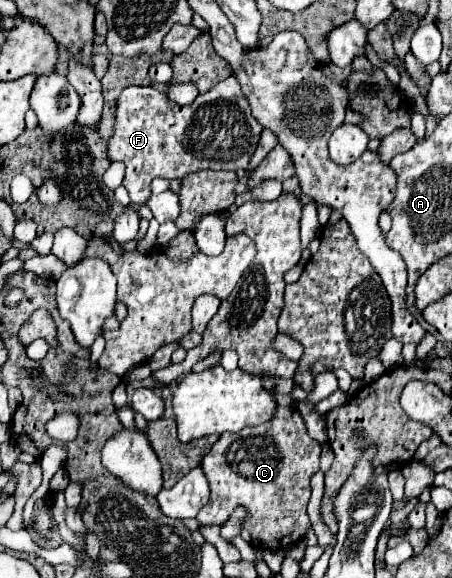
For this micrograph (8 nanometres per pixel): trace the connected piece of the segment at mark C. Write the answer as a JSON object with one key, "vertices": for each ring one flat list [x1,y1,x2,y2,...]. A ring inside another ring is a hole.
{"vertices":[[277,407,269,423,225,433,203,457,211,499,199,511,201,525,223,525,237,507,247,509,241,537,255,547,285,549,303,539,309,523,309,479,319,471,321,445,309,437,297,407]]}

